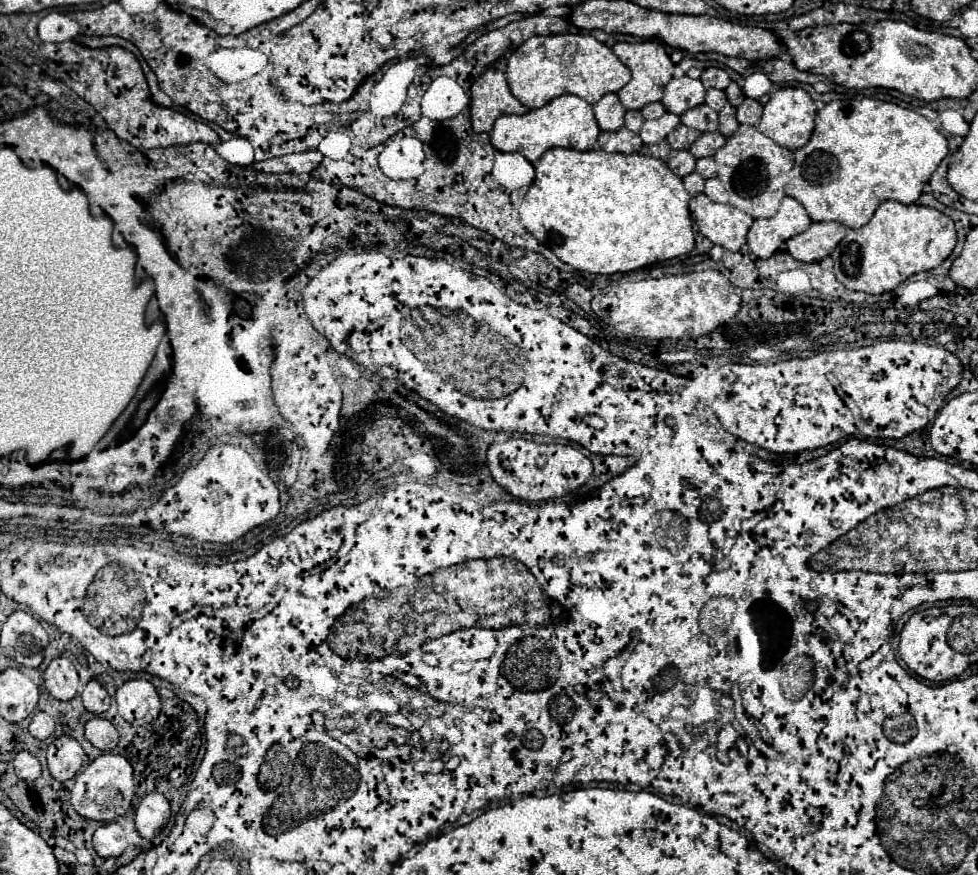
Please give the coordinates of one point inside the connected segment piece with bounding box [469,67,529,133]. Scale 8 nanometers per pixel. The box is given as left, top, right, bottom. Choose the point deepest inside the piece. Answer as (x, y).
(490, 97)

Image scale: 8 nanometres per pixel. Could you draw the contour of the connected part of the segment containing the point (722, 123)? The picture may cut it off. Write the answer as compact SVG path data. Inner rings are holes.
M727 103L721 111L719 111L719 131L729 137L737 131L739 123L737 123L737 117L735 117L735 105L733 103Z

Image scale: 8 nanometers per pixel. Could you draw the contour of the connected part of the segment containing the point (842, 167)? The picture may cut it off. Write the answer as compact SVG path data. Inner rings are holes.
M879 99L831 101L817 111L811 141L795 151L795 167L789 171L785 193L797 199L813 221L839 221L845 227L865 227L877 205L885 199L915 203L923 185L931 179L937 165L949 153L945 135L923 115Z

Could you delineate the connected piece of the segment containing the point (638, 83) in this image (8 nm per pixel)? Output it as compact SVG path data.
M637 41L637 43L615 43L613 45L615 55L631 69L631 81L617 92L617 96L621 99L621 103L625 105L625 109L640 110L643 105L653 103L653 101L661 101L663 97L663 89L665 85L671 81L673 77L673 69L675 64L661 43L657 41Z

